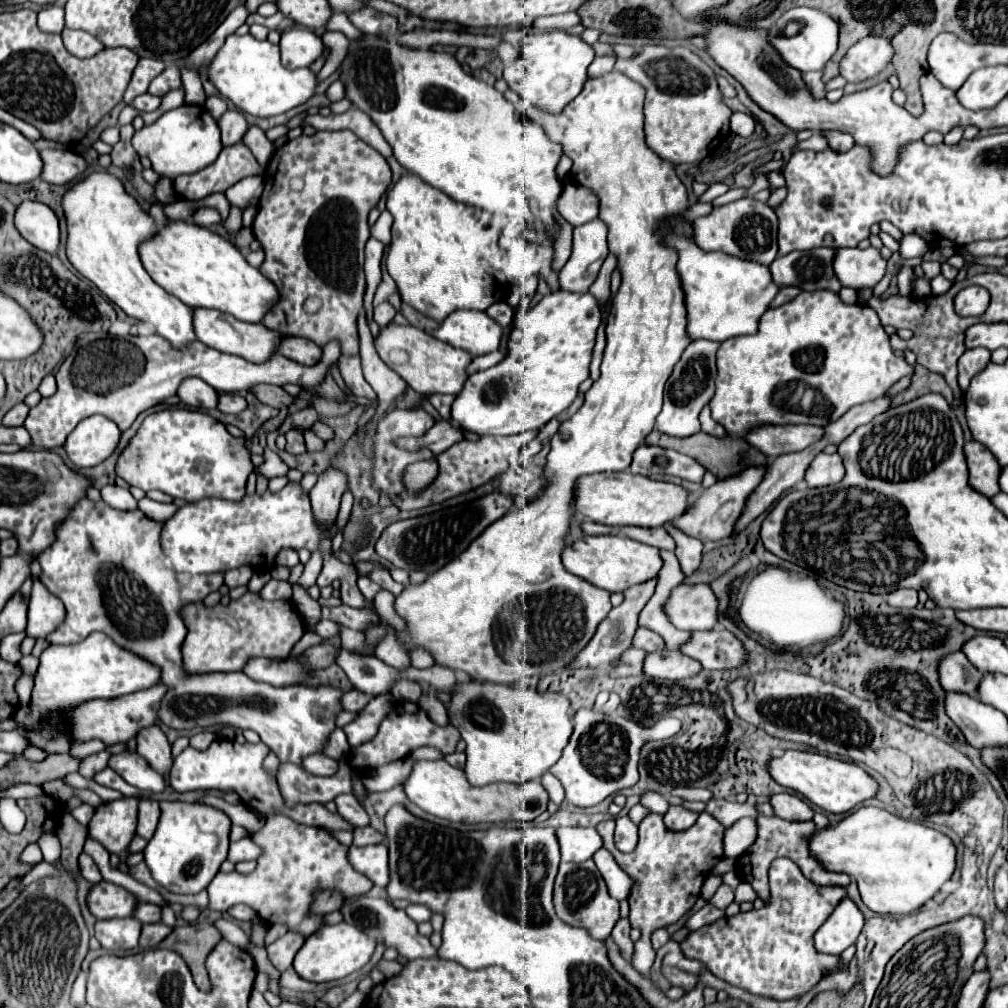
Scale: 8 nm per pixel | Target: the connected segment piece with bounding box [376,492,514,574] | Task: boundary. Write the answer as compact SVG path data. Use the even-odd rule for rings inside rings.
M490 492L466 504L448 506L432 514L394 522L382 532L380 540L376 542L376 554L406 572L422 570L426 574L434 574L436 570L452 562L456 556L460 556L470 546L472 540L476 540L492 522L502 518L512 506L514 506L514 496L502 492Z

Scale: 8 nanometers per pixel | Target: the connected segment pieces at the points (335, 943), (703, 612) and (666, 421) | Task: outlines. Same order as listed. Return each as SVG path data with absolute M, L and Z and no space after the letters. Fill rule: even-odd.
M340 922L334 926L322 926L314 934L310 934L302 944L302 948L298 950L294 958L294 970L298 972L300 978L310 982L342 980L362 970L370 962L374 950L376 950L376 940L370 938L366 932L358 930L356 926L350 926L346 922Z
M680 584L672 590L666 612L680 630L712 630L718 622L718 598L708 584Z
M694 340L684 350L672 376L664 388L664 408L656 418L656 430L674 438L686 438L700 432L698 414L710 402L716 380L716 350L720 344L710 340Z

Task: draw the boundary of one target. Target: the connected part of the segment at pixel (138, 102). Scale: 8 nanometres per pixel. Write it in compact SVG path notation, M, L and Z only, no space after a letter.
M142 94L142 96L136 96L130 106L140 112L154 112L160 106L160 98L152 94Z

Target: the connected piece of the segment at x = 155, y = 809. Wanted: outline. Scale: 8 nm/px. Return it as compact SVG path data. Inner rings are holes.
M140 800L138 808L138 836L150 840L156 832L160 818L160 804L156 800Z

